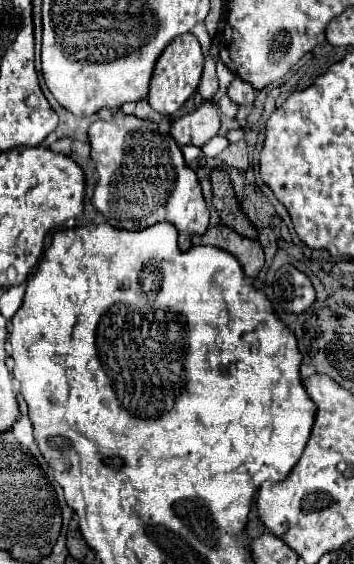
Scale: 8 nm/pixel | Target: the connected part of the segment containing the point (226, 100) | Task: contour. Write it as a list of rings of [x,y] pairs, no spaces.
[[[223,96],[223,98],[219,100],[219,110],[221,110],[221,114],[225,114],[225,116],[233,118],[233,116],[237,116],[239,106],[237,106],[229,96]]]

